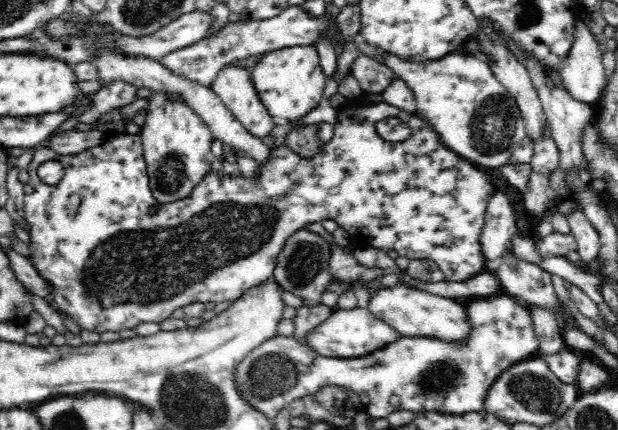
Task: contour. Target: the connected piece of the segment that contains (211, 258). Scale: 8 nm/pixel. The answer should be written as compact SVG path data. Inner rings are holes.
M360 96L345 98L344 102L337 109L338 122L335 126L335 134L332 140L322 144L316 156L311 159L305 159L291 149L283 145L273 149L271 156L264 163L260 164L261 176L259 178L246 178L237 171L237 175L225 176L219 170L211 170L205 174L203 182L187 198L161 204L153 197L150 188L150 181L147 173L147 163L145 163L142 141L139 135L125 133L124 135L105 134L105 142L101 146L89 148L77 156L63 156L48 148L46 144L40 144L33 152L33 158L28 164L28 171L31 178L24 185L24 216L27 224L29 223L31 243L31 262L49 284L51 289L51 301L57 313L64 312L71 317L81 329L102 332L121 332L121 330L134 329L141 322L163 322L169 318L174 310L183 308L193 302L225 302L225 300L235 300L243 296L249 288L260 285L267 278L273 276L273 268L277 264L278 257L282 254L285 242L289 236L295 232L305 229L307 224L321 222L321 220L334 220L338 226L344 228L352 243L362 247L373 247L385 251L395 251L399 257L409 258L411 261L417 259L428 259L436 262L439 268L444 272L447 281L464 281L476 274L483 273L488 269L485 257L481 255L481 231L485 224L487 204L489 198L496 188L487 176L486 170L477 166L472 161L462 159L462 157L448 149L441 140L433 127L431 127L418 114L407 113L391 104L382 101L381 103L366 104ZM387 118L397 118L411 127L411 136L405 142L385 142L377 134L376 124ZM47 160L59 161L64 168L64 176L60 183L55 185L44 184L38 176L38 168ZM151 206L159 206L156 213L150 214Z

